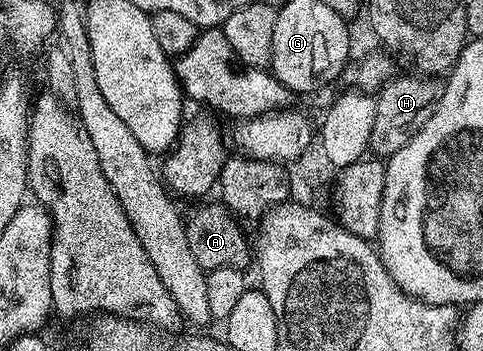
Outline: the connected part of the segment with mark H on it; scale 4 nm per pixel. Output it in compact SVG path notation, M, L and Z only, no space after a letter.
M417 73L410 74L398 74L376 92L375 125L371 125L369 142L369 151L374 156L388 157L403 149L403 145L407 145L407 141L411 141L416 131L431 117L438 101L441 100L443 87L436 78L422 77Z

